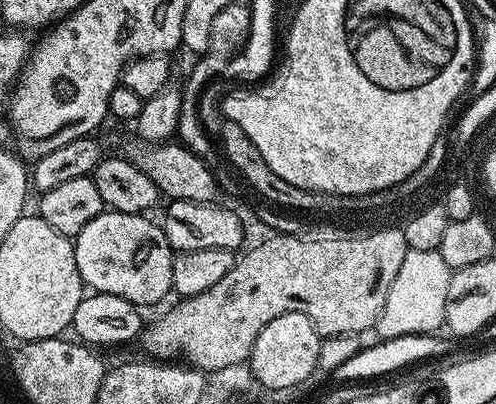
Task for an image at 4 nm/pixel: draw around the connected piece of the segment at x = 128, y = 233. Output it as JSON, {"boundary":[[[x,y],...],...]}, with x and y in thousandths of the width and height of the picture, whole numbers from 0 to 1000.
{"boundary":[[[214,517],[192,545],[175,545],[147,589],[151,653],[159,653],[165,700],[200,728],[248,733],[248,743],[278,762],[343,735],[345,653],[351,616],[341,606],[331,567],[290,530],[250,530]]]}

